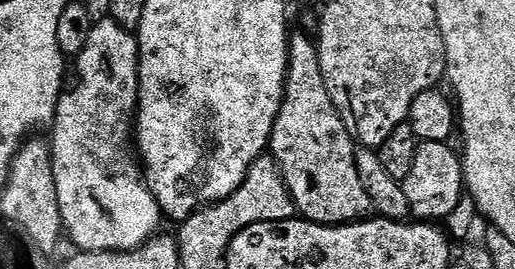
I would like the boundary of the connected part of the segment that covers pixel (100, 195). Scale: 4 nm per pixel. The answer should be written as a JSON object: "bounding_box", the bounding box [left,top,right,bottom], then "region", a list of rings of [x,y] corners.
{"bounding_box":[52,17,164,249],"region":[[[114,17],[102,19],[90,32],[85,32],[86,40],[82,43],[82,52],[78,55],[78,88],[75,91],[68,90],[59,98],[55,109],[52,127],[54,127],[54,143],[52,141],[52,154],[54,161],[54,180],[56,181],[56,193],[58,194],[58,204],[62,214],[63,228],[78,243],[90,249],[109,249],[109,248],[133,248],[141,244],[145,238],[159,230],[158,222],[164,218],[164,212],[158,205],[157,199],[150,192],[150,184],[144,178],[144,168],[136,154],[135,144],[132,142],[132,128],[136,123],[136,102],[138,87],[138,41],[133,30],[121,27],[119,20]]]}

